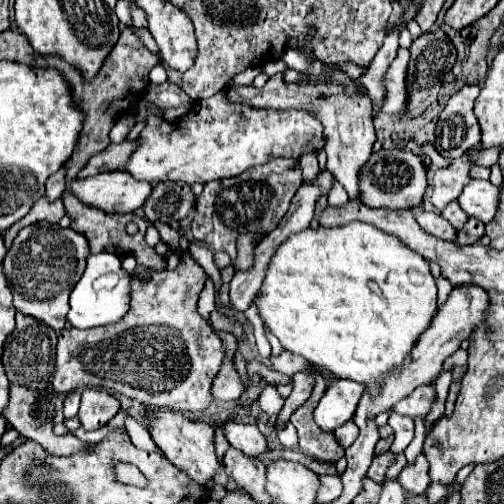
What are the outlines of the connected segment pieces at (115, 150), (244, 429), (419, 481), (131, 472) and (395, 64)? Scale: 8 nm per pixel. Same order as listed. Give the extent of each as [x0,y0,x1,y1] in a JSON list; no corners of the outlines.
[[76,141,136,179],[212,421,266,457],[398,453,430,493],[116,463,146,485],[382,49,410,113]]

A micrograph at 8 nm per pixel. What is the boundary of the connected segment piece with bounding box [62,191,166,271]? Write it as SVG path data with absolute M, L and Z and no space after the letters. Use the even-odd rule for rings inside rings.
M66 191L62 195L62 201L64 201L64 207L66 207L66 215L72 221L70 229L76 229L78 233L84 233L84 237L88 237L90 253L104 253L106 251L106 253L116 253L118 257L132 255L132 257L136 257L138 265L144 265L144 267L148 267L152 271L166 269L166 259L156 255L156 251L150 245L146 245L146 241L144 241L144 231L146 231L148 223L142 217L138 217L134 213L126 213L126 215L122 215L122 213L104 213L104 211L96 211L92 207L84 207L70 191ZM130 221L134 221L138 225L138 233L136 235L128 235L126 233L126 225Z

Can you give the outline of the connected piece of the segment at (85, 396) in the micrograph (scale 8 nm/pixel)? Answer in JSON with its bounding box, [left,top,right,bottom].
[78,389,120,431]

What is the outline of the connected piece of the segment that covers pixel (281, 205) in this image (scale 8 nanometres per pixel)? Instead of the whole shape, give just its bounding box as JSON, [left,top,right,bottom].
[192,159,302,257]

